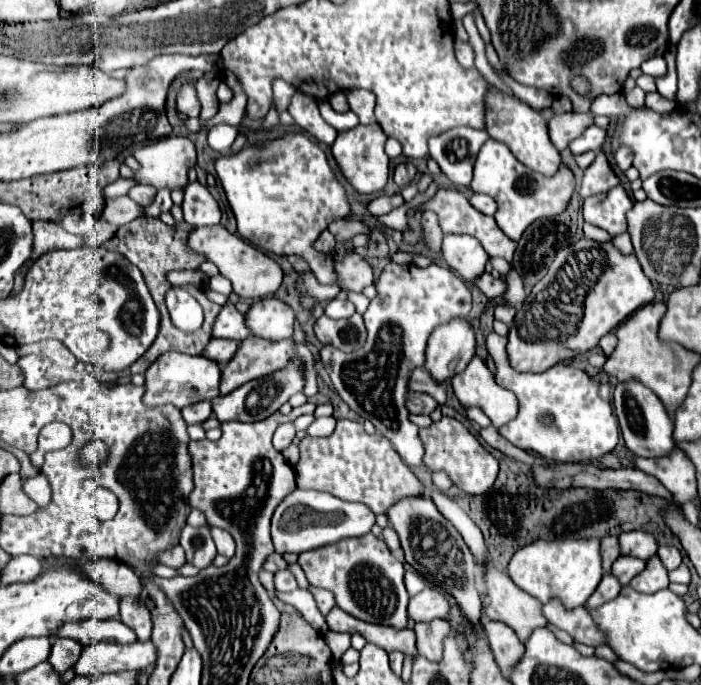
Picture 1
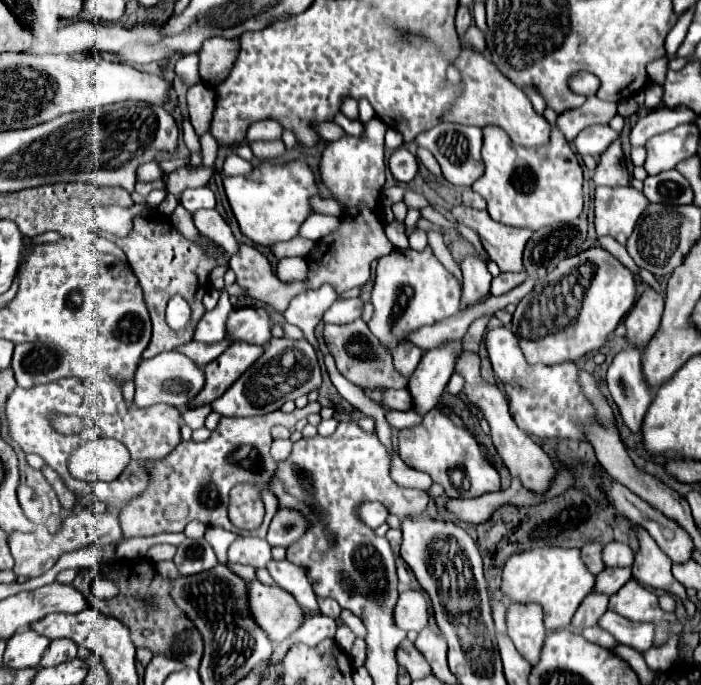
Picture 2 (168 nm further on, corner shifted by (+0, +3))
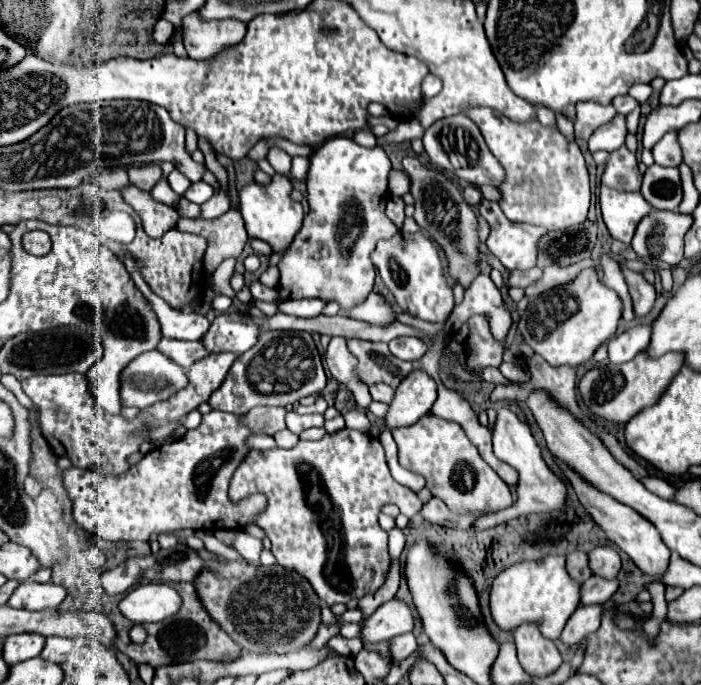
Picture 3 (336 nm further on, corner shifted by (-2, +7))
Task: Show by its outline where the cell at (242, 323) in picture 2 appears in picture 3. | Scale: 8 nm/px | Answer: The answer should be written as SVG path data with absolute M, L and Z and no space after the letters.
M225 312L213 320L211 328L207 330L207 336L203 336L203 340L199 342L207 348L209 354L243 354L257 342L259 334L261 330L253 324L247 314Z

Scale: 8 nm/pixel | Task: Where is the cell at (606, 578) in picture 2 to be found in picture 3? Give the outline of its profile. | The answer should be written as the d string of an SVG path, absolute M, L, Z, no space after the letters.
M591 576L581 584L581 606L605 604L617 590L617 580L605 580L599 576Z

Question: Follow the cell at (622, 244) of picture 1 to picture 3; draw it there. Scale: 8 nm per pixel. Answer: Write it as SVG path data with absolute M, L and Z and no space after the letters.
M636 326L609 340L609 360L613 364L631 360L637 352L645 349L651 337L651 326Z

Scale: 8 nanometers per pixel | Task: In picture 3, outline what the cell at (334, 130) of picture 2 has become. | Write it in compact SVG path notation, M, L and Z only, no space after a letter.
M369 128L355 132L353 140L355 140L357 144L361 144L361 146L377 146L377 138L373 136L373 132L371 132Z

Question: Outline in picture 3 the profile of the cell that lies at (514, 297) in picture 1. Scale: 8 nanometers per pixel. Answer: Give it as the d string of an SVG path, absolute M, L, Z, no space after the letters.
M483 200L479 214L489 222L491 234L487 248L501 260L507 270L527 270L537 264L539 238L547 234L541 226L511 222L503 216L497 202Z

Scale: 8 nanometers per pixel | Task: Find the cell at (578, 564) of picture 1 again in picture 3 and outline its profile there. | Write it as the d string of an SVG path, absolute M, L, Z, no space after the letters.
M565 556L513 564L493 580L489 592L491 618L503 632L513 632L521 624L535 624L547 640L557 640L565 622L579 606L579 588L581 584L565 570Z

